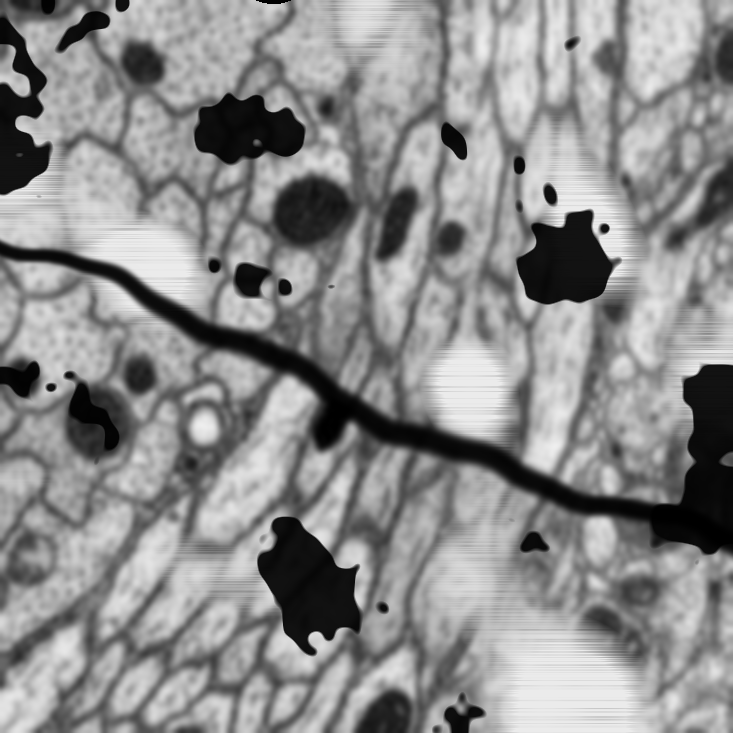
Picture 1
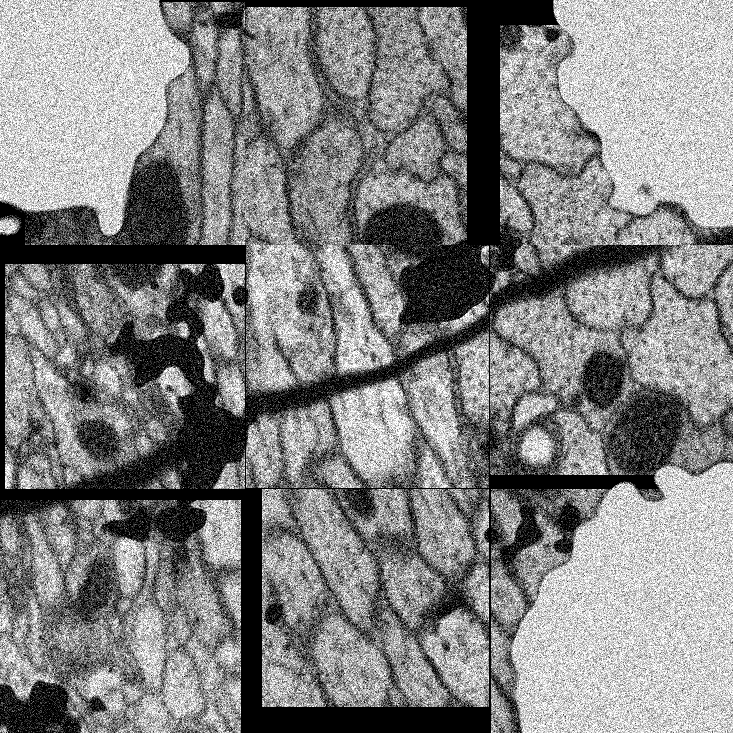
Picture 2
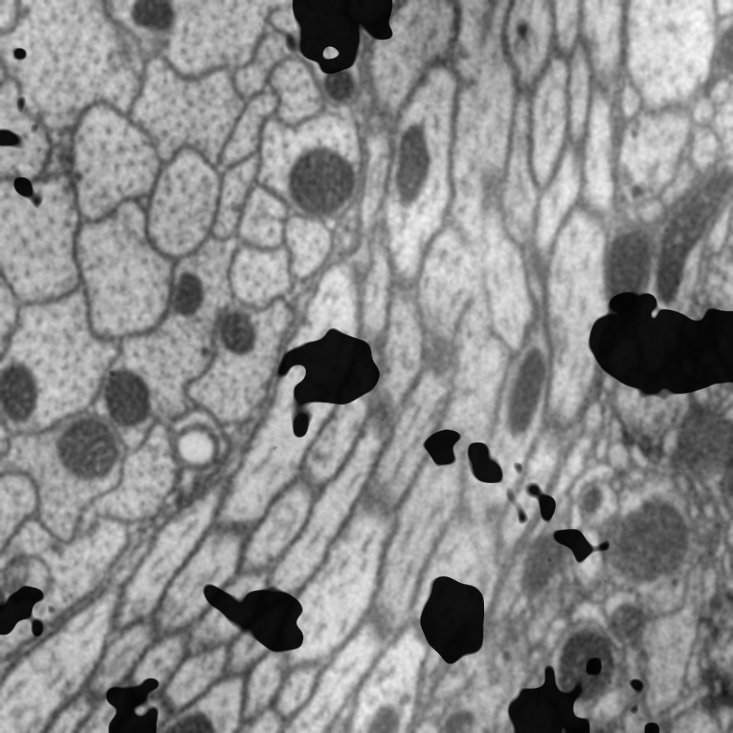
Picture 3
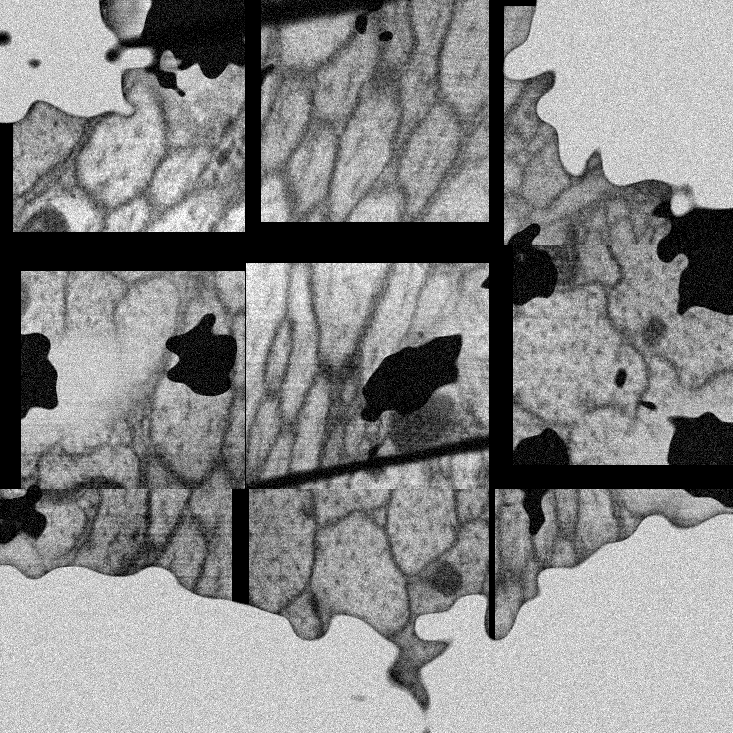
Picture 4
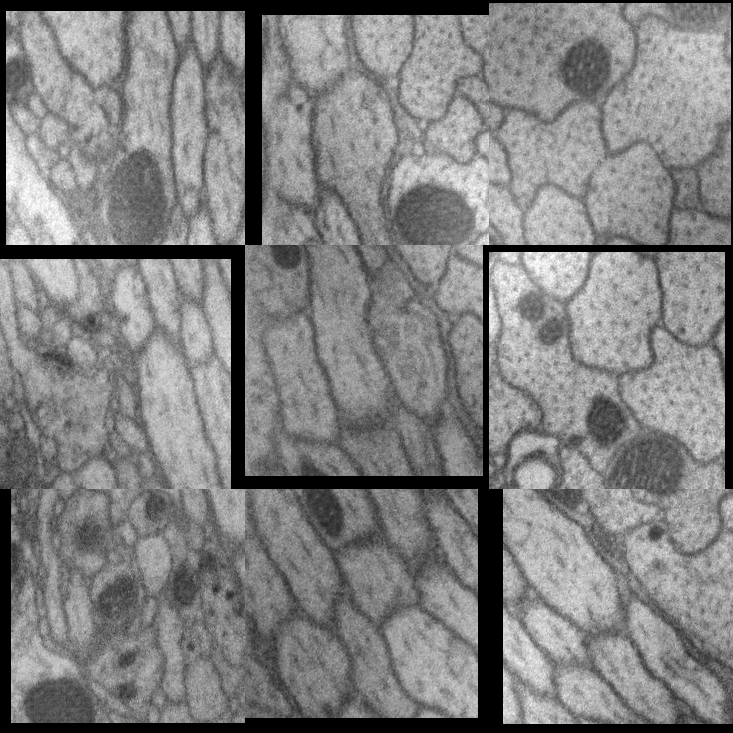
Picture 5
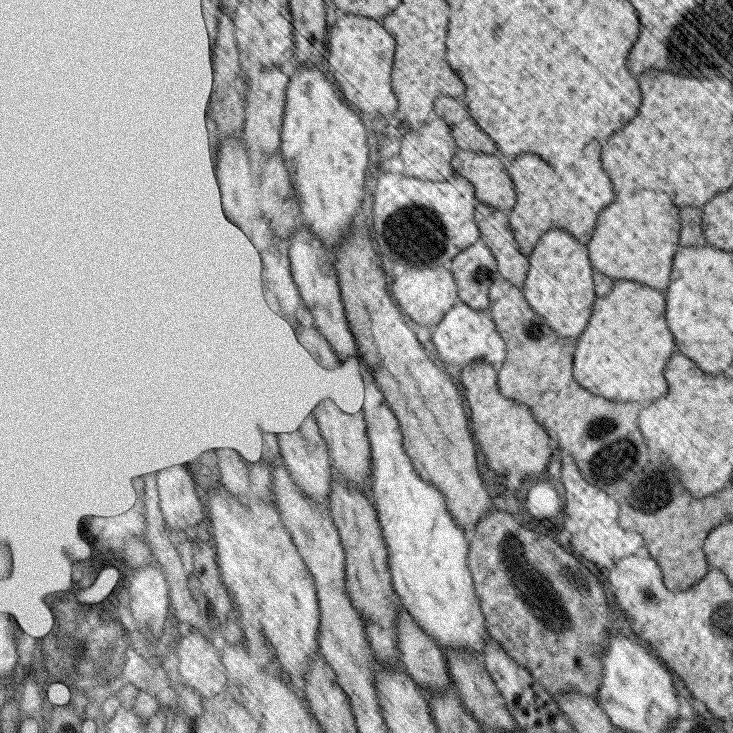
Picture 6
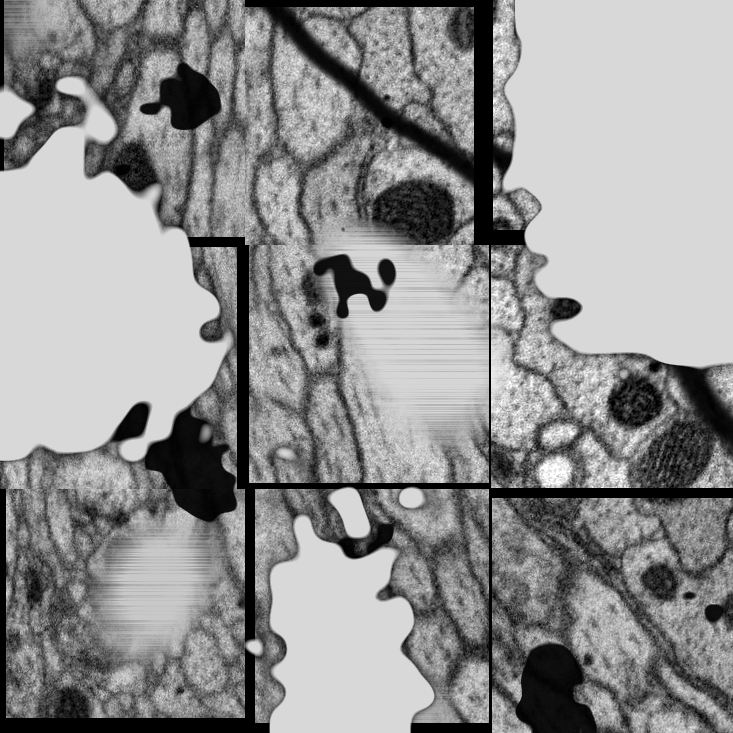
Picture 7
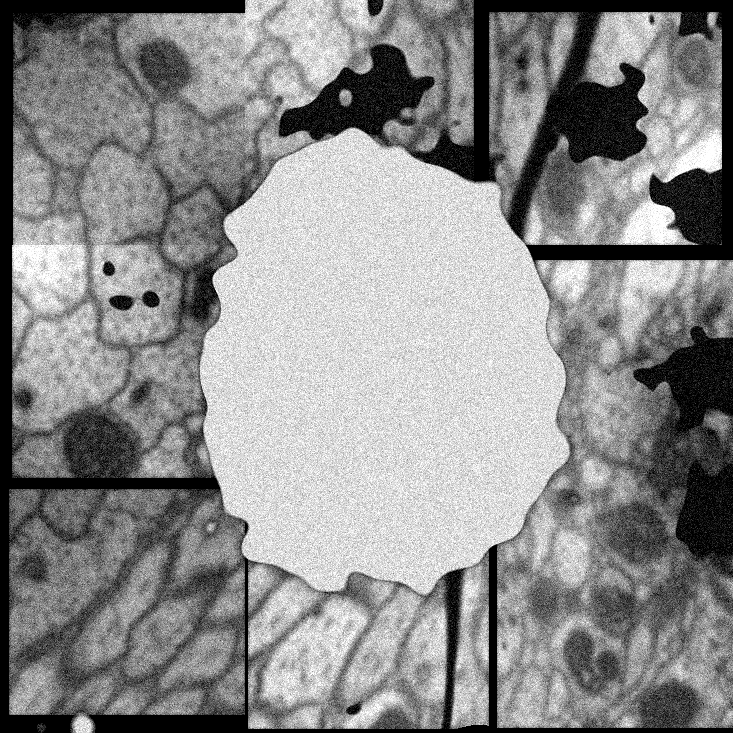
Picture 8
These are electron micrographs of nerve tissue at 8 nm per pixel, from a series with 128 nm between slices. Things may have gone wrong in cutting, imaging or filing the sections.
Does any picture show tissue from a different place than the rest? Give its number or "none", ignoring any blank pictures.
none

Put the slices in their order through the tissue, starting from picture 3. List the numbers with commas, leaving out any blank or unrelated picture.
3, 1, 8, 5, 2, 7, 4, 6

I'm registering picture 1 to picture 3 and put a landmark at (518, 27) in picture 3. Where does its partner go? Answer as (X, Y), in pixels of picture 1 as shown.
(514, 36)

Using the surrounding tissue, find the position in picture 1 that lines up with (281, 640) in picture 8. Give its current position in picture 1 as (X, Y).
(270, 629)

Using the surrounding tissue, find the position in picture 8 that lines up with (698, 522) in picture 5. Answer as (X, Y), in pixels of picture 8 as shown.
(62, 513)

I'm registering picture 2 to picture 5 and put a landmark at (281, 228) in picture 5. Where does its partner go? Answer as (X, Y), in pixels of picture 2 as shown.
(250, 241)

